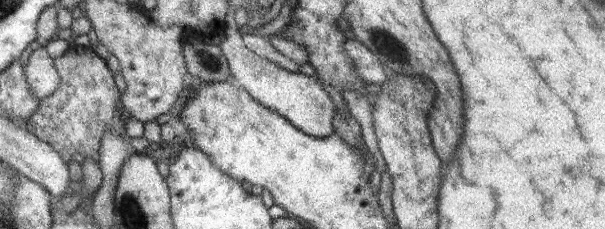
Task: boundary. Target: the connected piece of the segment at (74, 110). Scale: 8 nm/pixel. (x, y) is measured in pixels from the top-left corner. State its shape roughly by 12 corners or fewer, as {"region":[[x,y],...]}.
{"region":[[91,47],[53,59],[60,82],[24,128],[64,161],[125,135],[113,73]]}

